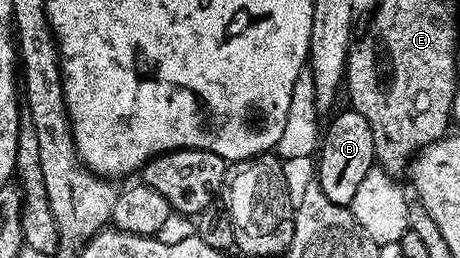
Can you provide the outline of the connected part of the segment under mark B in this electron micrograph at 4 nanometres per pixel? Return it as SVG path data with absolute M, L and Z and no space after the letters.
M345 109L330 124L325 124L320 146L316 151L316 181L328 197L328 201L336 201L336 205L349 207L356 194L356 189L368 177L369 171L376 166L374 158L374 142L372 141L372 125L362 114L353 109Z

